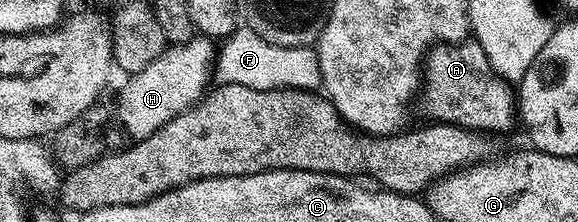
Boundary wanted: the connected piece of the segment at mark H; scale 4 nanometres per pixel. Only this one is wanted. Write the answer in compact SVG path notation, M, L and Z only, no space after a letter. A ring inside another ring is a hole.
M195 36L186 42L167 45L162 54L148 64L148 68L129 75L125 79L126 87L118 94L118 114L116 110L116 118L122 121L127 139L152 136L152 132L168 124L168 120L198 105L211 85L215 57L215 43L205 36Z

